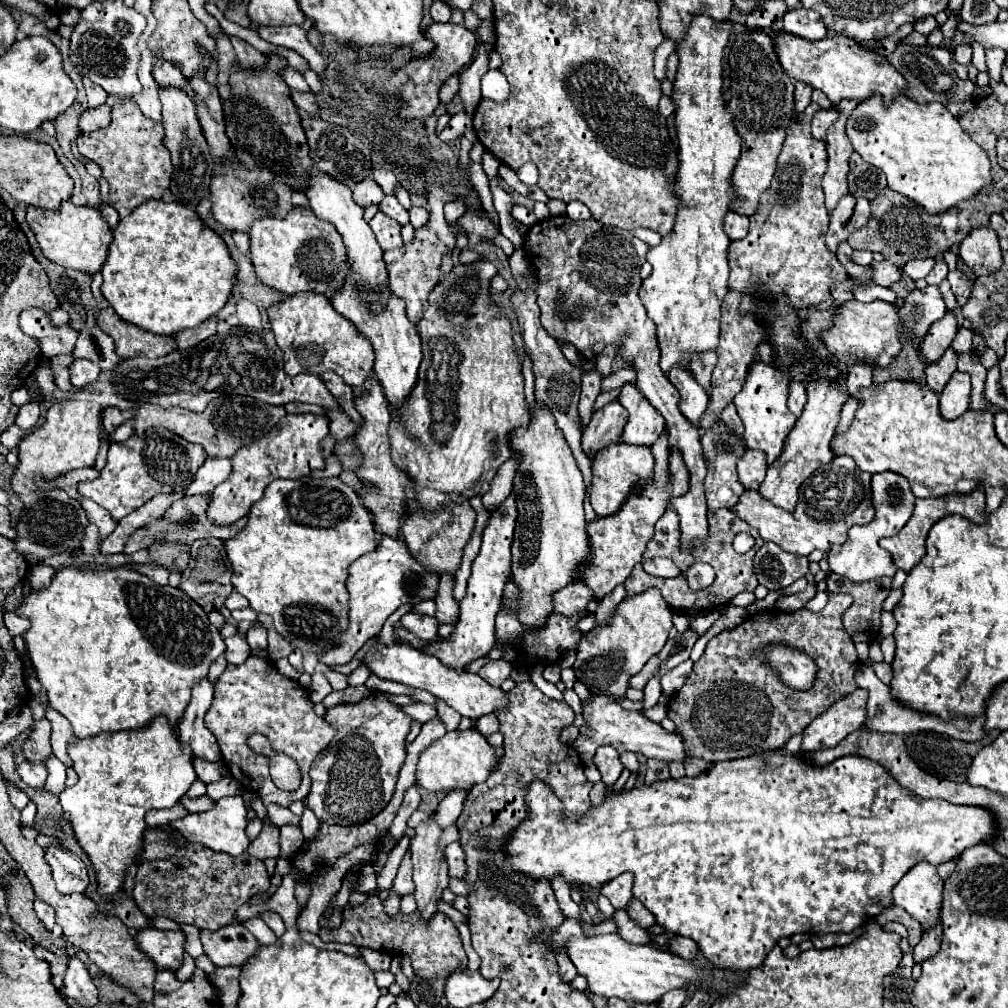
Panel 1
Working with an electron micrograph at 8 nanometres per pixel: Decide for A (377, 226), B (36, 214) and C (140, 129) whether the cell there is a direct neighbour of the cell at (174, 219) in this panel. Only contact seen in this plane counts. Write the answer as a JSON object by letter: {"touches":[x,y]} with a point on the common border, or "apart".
{"A":"apart","B":{"touches":[107,251]},"C":{"touches":[146,201]}}

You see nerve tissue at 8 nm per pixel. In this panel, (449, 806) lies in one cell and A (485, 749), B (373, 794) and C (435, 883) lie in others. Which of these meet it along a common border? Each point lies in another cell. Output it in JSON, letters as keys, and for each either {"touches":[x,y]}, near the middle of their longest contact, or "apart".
{"A":{"touches":[456,788]},"B":"apart","C":{"touches":[436,821]}}

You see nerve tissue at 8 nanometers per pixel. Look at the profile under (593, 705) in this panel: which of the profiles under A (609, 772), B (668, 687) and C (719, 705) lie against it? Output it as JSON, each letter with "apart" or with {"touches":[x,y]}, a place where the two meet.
{"A":{"touches":[606,745]},"B":"apart","C":{"touches":[682,742]}}

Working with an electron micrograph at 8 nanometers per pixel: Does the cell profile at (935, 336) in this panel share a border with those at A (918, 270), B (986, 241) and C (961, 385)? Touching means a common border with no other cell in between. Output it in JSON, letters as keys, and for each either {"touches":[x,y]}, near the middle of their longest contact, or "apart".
{"A":"apart","B":"apart","C":"apart"}

